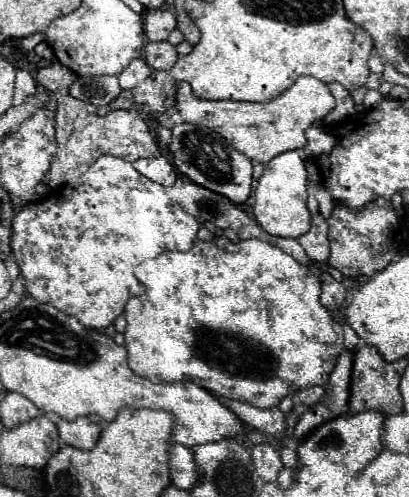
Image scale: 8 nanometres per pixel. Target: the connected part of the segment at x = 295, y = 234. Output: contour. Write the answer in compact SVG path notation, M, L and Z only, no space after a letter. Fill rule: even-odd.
M296 151L280 153L264 165L264 175L254 191L253 214L260 227L274 237L300 239L310 231L312 219L308 209L308 172Z

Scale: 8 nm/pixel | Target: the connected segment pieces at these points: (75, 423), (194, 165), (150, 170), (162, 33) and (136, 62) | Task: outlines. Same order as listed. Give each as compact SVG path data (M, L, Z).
M76 417L72 421L58 421L58 431L60 431L60 439L62 445L70 445L70 447L80 447L84 451L92 449L96 445L96 439L100 439L100 431L104 431L102 423L98 421L90 421L88 417Z
M180 123L172 127L172 141L168 143L172 163L180 175L192 183L206 187L218 195L224 195L236 205L242 205L252 195L252 161L238 153L222 135L208 127L194 127L190 123Z
M156 157L156 159L138 159L134 161L134 167L148 177L150 181L156 181L160 185L174 185L178 179L176 169L170 165L168 159L164 157Z
M156 9L146 15L144 19L146 25L146 35L150 41L166 41L168 35L178 29L176 15L166 9Z
M142 57L132 59L132 63L118 75L122 89L134 89L136 85L140 85L144 79L148 79L152 75L152 67L148 67L148 63Z

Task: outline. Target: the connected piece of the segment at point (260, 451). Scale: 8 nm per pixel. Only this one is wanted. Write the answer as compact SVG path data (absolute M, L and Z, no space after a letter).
M258 443L252 447L250 453L252 453L252 461L258 469L258 475L264 481L276 481L278 473L284 469L280 451L270 443Z

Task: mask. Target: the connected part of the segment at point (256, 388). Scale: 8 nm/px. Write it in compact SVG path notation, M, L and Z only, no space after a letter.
M198 239L188 251L166 251L160 257L156 257L154 263L150 261L138 267L136 277L146 285L146 293L140 297L128 299L128 303L124 305L124 317L128 323L126 333L124 333L126 337L124 347L128 351L128 365L132 367L132 371L136 371L136 375L146 377L150 381L156 381L156 383L158 381L194 381L200 387L216 395L230 397L230 399L242 399L258 407L270 407L270 405L278 405L284 397L292 395L294 391L302 387L326 385L328 375L336 367L336 359L340 359L340 355L344 355L346 351L344 337L342 337L342 325L336 323L332 315L318 301L318 293L320 293L318 273L314 273L310 265L298 263L288 253L280 251L278 247L266 241L258 241L258 239L246 239L246 241L236 241L236 243L230 241L230 249L222 249L214 241Z

